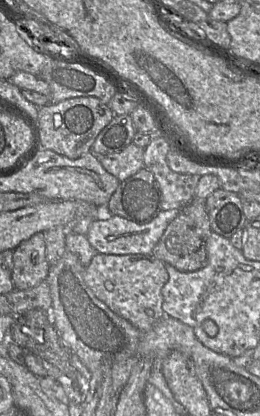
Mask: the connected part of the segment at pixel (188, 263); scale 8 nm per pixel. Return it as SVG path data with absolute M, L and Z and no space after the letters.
M194 198L180 209L178 216L167 226L152 251L152 255L180 272L193 272L207 265L207 241L212 233L206 200Z

